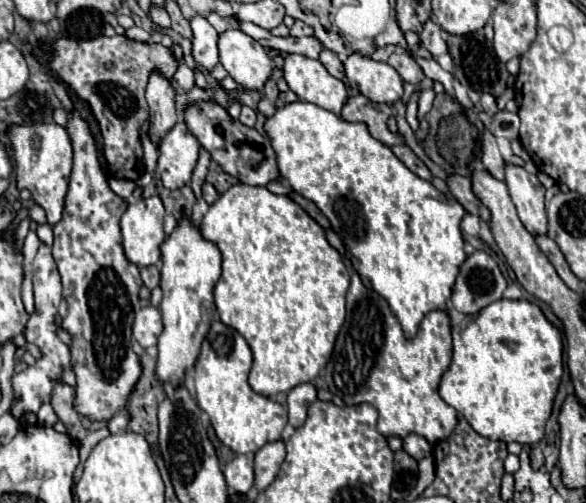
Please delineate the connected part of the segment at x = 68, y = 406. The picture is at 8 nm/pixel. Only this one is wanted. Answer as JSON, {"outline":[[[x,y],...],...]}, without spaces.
{"outline":[[[58,383],[52,391],[50,403],[52,403],[58,419],[68,427],[68,435],[74,441],[82,441],[88,435],[88,429],[82,425],[82,417],[74,409],[74,397],[76,397],[76,391],[70,385]]]}

